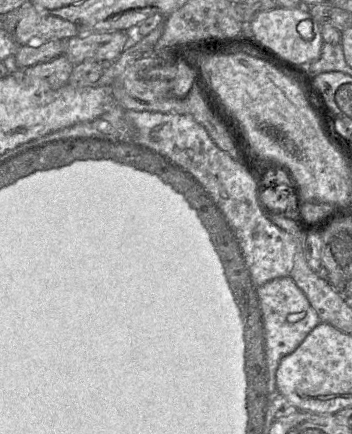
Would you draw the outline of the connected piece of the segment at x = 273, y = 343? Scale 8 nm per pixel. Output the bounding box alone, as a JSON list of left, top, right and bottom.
[258,276,321,402]

